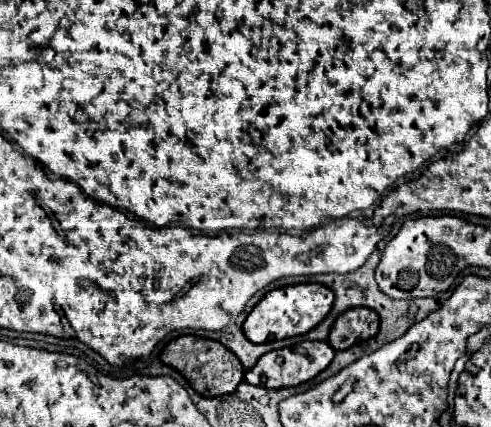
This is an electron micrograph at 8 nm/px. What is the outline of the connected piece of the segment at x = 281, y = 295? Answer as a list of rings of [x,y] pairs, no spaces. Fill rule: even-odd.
[[[296,284],[296,286],[276,288],[276,290],[270,290],[254,306],[246,322],[242,324],[242,330],[244,330],[244,336],[254,344],[262,344],[268,340],[284,340],[284,338],[306,334],[308,330],[316,328],[330,308],[332,308],[332,290],[328,290],[326,286]]]

